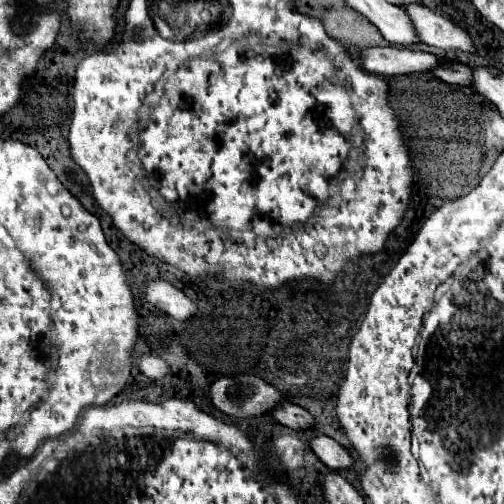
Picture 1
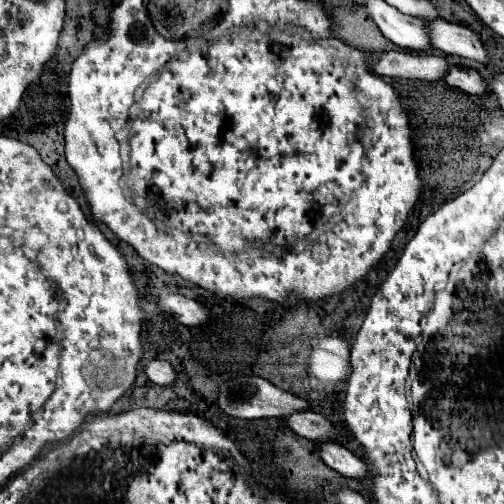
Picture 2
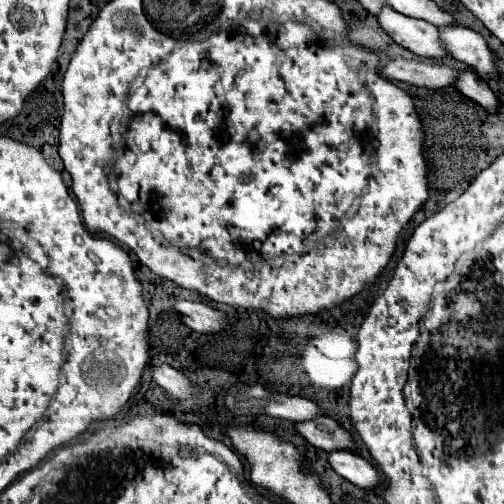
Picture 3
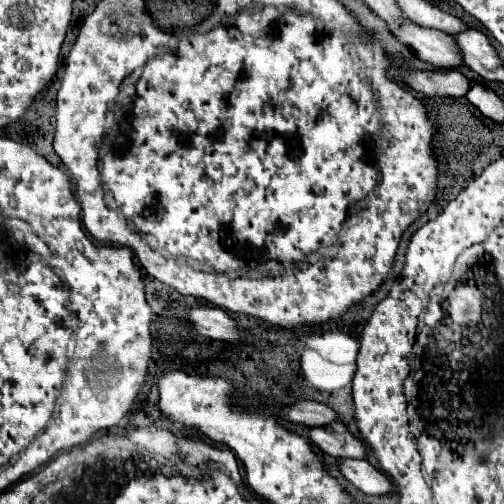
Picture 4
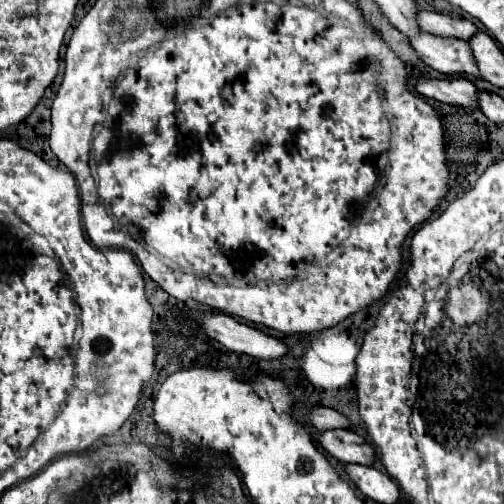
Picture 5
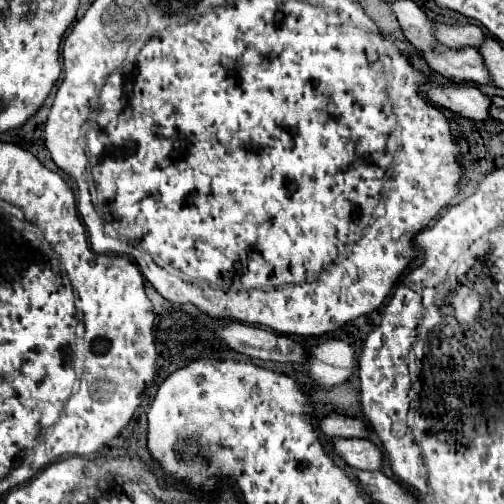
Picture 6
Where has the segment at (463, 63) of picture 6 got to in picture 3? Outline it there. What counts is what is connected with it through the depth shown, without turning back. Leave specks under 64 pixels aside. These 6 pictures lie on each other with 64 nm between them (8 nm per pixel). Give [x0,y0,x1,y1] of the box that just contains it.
[378,6,448,60]

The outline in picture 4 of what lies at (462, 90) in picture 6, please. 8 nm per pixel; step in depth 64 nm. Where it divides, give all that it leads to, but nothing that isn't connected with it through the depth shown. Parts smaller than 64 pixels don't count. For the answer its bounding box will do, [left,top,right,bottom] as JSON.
[398,70,470,98]

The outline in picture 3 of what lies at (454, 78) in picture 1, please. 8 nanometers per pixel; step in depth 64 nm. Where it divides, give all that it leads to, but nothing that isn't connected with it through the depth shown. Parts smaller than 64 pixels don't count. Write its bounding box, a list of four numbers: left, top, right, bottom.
[454,70,500,114]

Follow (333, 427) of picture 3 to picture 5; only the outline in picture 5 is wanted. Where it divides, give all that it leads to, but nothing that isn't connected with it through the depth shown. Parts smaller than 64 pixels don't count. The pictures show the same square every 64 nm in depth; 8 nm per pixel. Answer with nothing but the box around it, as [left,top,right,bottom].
[320,430,376,466]

